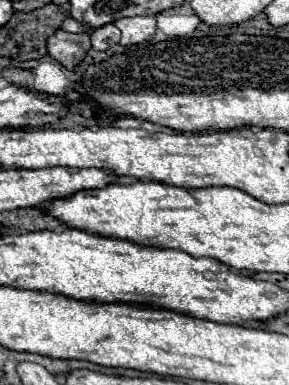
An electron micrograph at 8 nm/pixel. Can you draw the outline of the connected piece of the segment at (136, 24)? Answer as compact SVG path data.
M135 16L135 18L119 18L113 22L121 30L121 44L139 44L149 40L155 34L157 22L155 16Z

